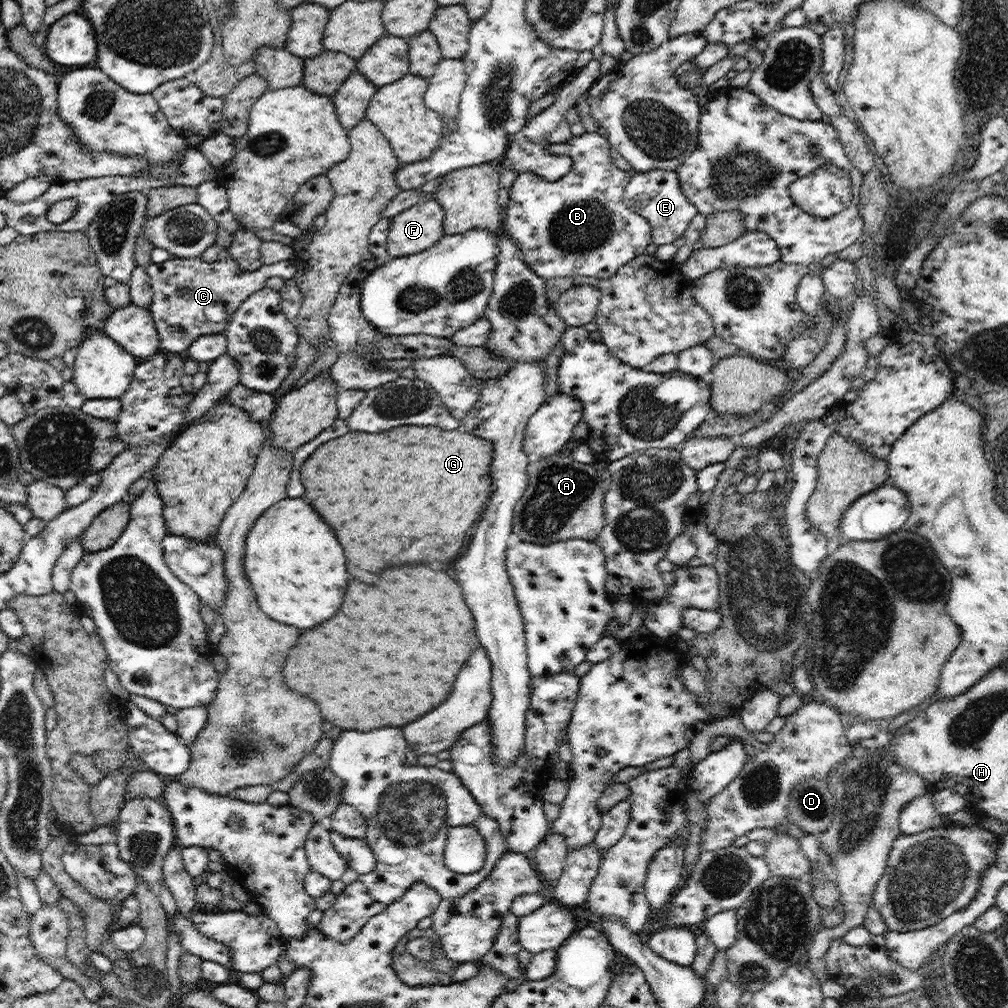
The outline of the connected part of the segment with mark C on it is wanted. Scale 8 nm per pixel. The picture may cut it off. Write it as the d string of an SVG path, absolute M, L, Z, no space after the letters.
M213 245L200 257L172 257L166 262L152 263L147 267L146 273L153 290L153 299L149 308L157 328L159 348L169 353L179 353L188 350L199 336L222 333L243 302L251 294L265 288L268 278L280 276L284 281L291 280L296 276L296 266L291 258L276 264L263 265L253 272L246 272L230 256L228 248Z

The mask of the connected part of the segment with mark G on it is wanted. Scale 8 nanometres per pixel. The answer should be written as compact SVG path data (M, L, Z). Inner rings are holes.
M400 426L380 434L352 430L342 438L324 442L304 462L300 474L306 486L306 502L334 528L344 546L348 572L372 584L388 566L422 560L448 562L462 550L468 528L480 520L484 504L492 496L492 458L492 441L468 432L450 432L436 426Z

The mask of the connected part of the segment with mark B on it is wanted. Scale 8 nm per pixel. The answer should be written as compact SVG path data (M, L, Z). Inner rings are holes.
M587 131L579 136L574 135L566 142L551 143L549 153L561 157L562 162L570 165L571 169L568 171L568 174L556 179L554 182L548 182L541 176L534 174L531 170L523 170L522 172L518 172L513 185L509 188L509 202L508 207L503 212L504 218L501 228L505 228L507 233L516 241L516 245L520 247L520 251L524 254L524 259L528 266L530 266L530 269L545 281L564 276L584 276L598 280L611 278L620 267L636 258L636 256L643 254L646 251L646 247L652 243L650 223L641 214L638 214L633 209L629 209L623 201L623 192L625 191L626 185L630 182L631 177L628 171L621 170L612 163L610 149L611 144L607 138L596 132Z

